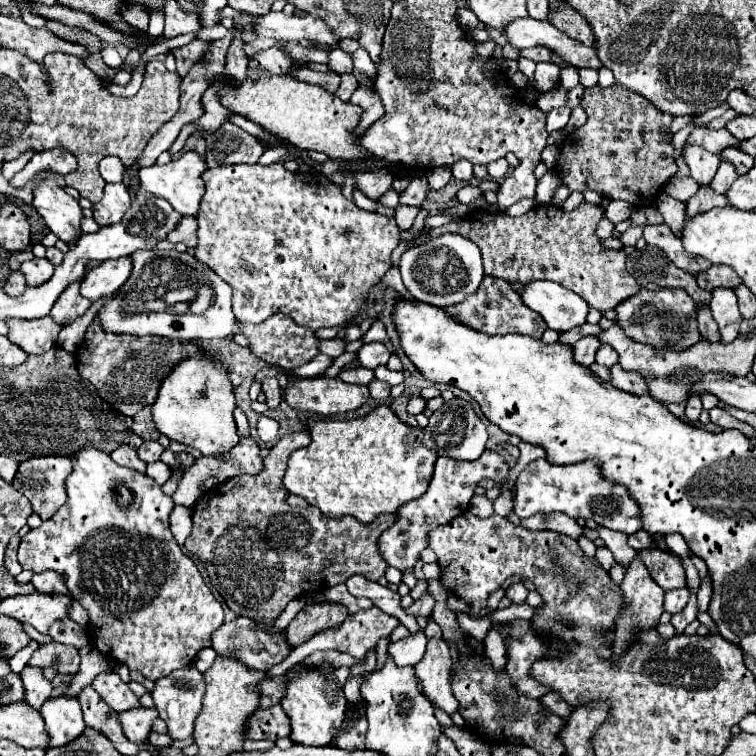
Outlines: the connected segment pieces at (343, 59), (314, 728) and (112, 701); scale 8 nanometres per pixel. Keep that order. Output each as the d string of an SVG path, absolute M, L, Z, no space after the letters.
M333 48L329 52L329 70L343 74L343 72L351 72L353 70L353 62L351 62L351 54L343 52L341 48Z
M309 666L287 672L287 678L287 696L281 700L281 706L291 720L289 738L301 746L331 746L341 730L341 722L347 710L343 688L337 684L333 674L323 676L317 670L309 670Z
M111 670L105 674L99 674L91 686L99 692L99 696L107 702L107 706L111 706L115 712L123 712L123 710L141 706L139 698L131 692L131 688Z

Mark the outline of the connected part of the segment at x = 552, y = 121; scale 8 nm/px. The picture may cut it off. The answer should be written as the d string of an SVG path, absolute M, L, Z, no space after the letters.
M567 106L553 108L547 114L547 134L553 134L553 132L565 128L569 122L569 114L571 114L571 108Z

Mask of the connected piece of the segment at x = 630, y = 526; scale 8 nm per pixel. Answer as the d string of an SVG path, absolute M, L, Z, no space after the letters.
M547 458L531 462L517 478L515 492L513 492L513 512L519 518L529 518L537 512L541 514L563 512L573 520L593 518L599 526L623 532L627 536L641 530L639 504L627 494L625 486L607 482L601 476L599 462L575 462L567 466L551 464Z

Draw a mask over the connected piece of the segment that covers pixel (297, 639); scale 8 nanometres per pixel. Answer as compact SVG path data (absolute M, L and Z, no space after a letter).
M313 604L305 606L293 622L287 626L287 646L293 650L295 646L301 646L307 642L307 638L315 636L319 630L327 630L331 626L339 626L347 618L347 608L341 604Z

